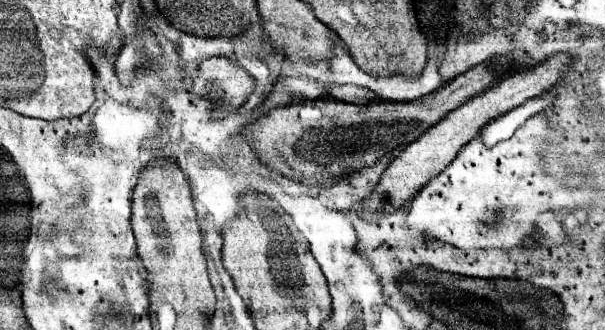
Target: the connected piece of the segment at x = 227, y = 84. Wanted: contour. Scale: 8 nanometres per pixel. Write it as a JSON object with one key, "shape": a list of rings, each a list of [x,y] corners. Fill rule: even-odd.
{"shape":[[[210,57],[200,65],[192,91],[224,103],[214,113],[216,119],[222,119],[228,109],[246,103],[248,95],[254,91],[254,79],[234,59]]]}

